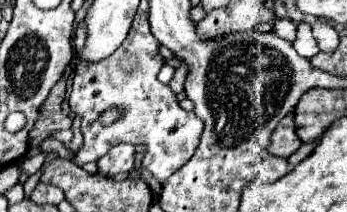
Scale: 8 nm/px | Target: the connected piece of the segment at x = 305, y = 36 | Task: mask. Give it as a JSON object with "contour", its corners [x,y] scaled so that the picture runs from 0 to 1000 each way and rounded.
{"contour":[[[862,104],[856,113],[856,179],[844,198],[844,226],[873,264],[873,274],[896,274],[919,245],[919,217],[896,160],[896,123],[885,104]]]}

